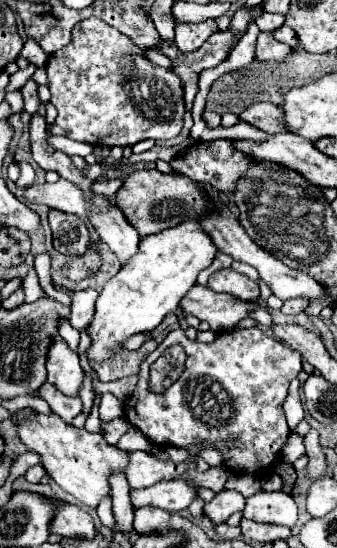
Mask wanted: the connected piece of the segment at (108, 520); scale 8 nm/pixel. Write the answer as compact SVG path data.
M102 500L100 506L96 508L96 512L98 512L100 522L102 522L106 528L110 528L112 532L120 532L120 530L118 530L118 524L116 524L116 520L114 520L114 514L112 514L112 502L110 502L110 500Z

